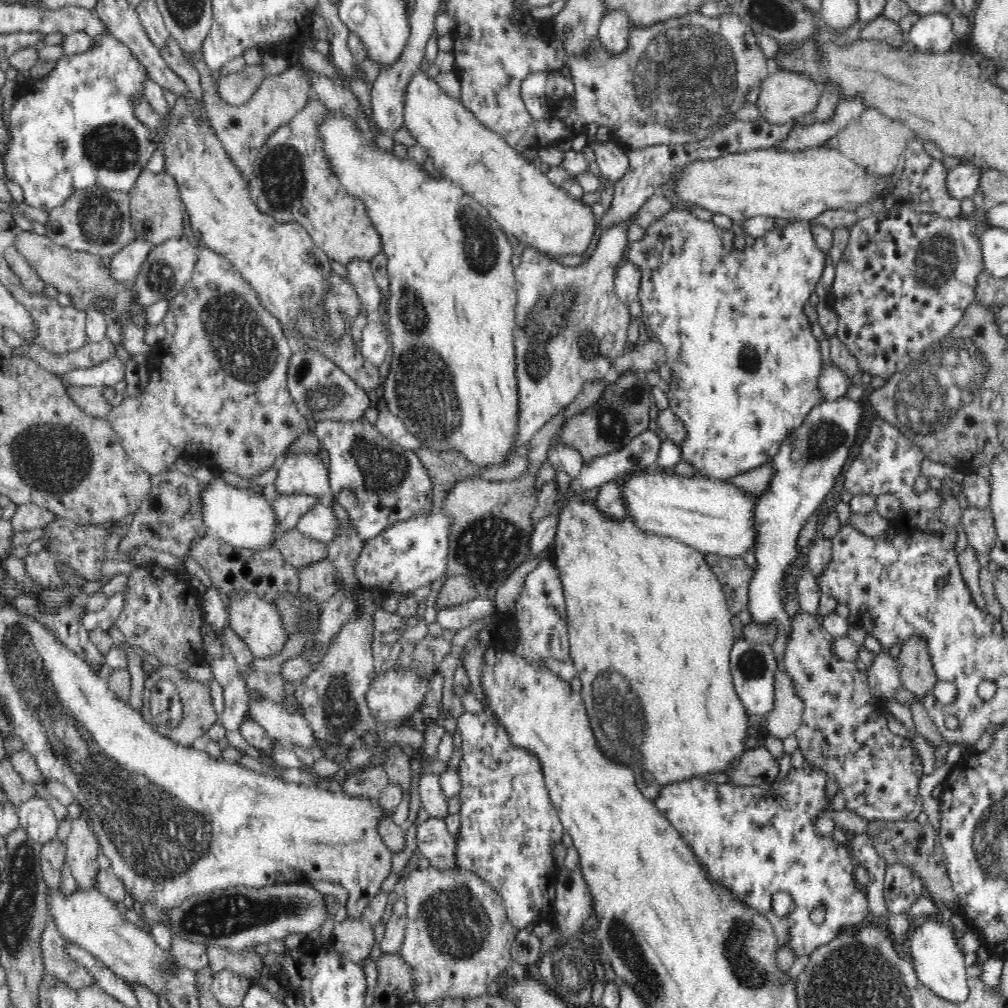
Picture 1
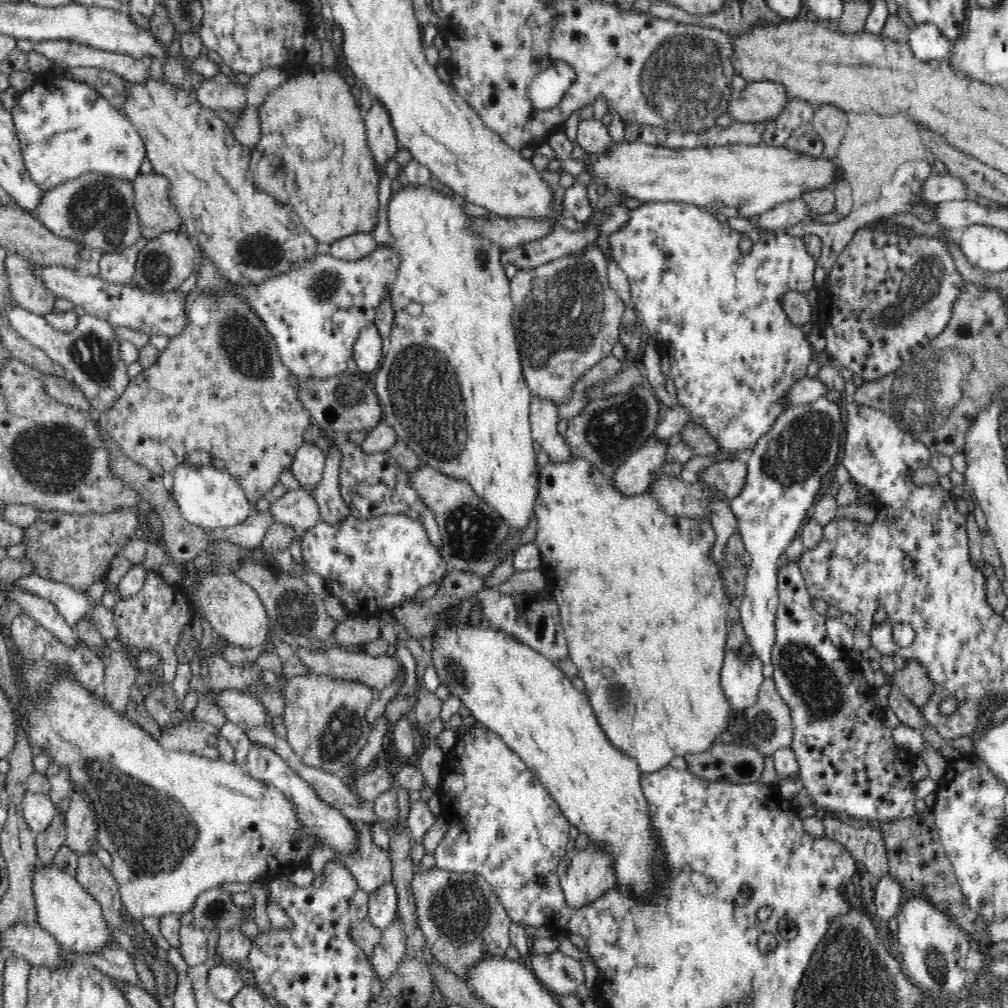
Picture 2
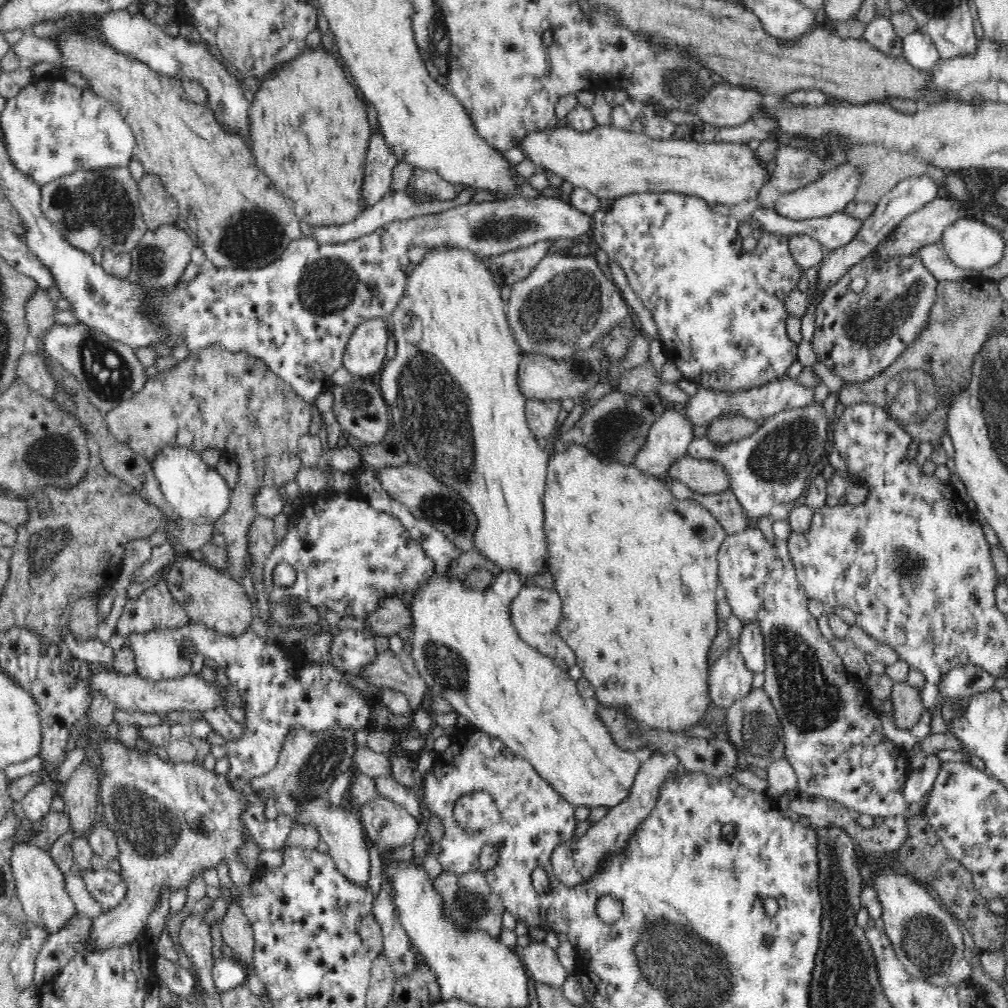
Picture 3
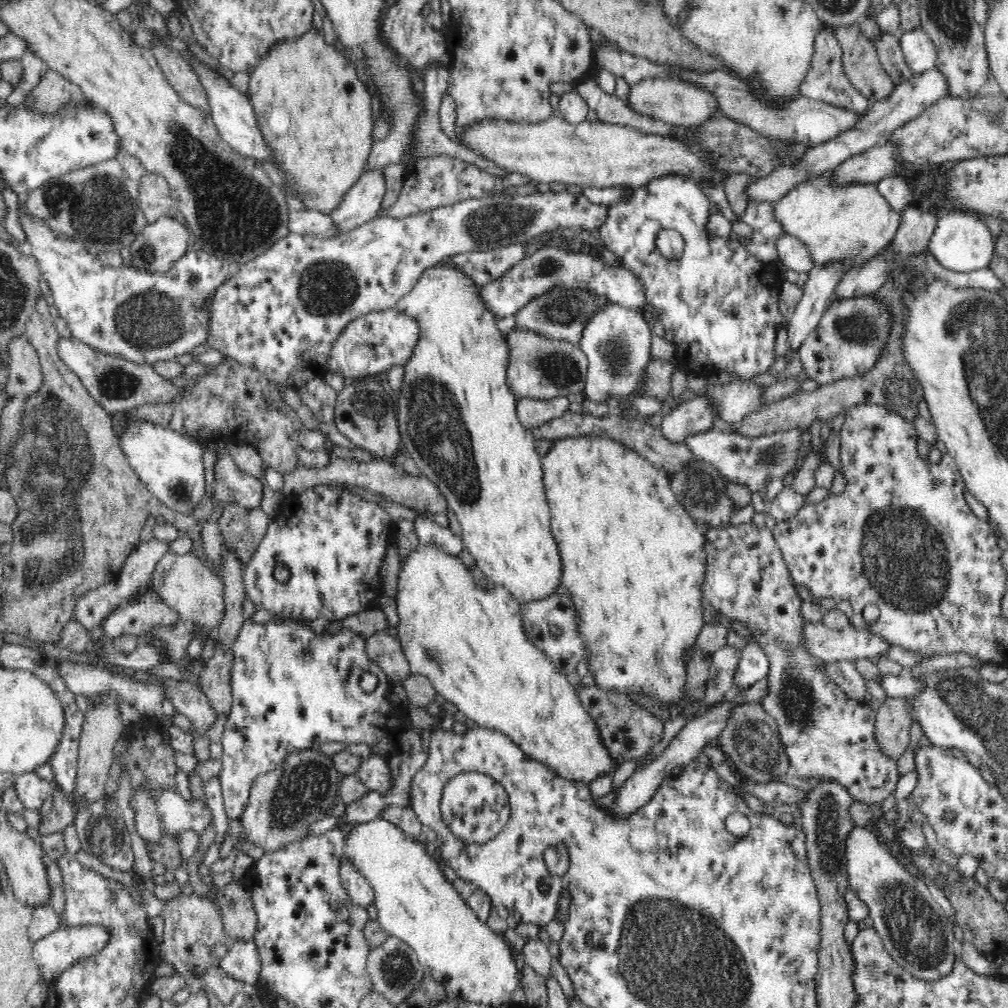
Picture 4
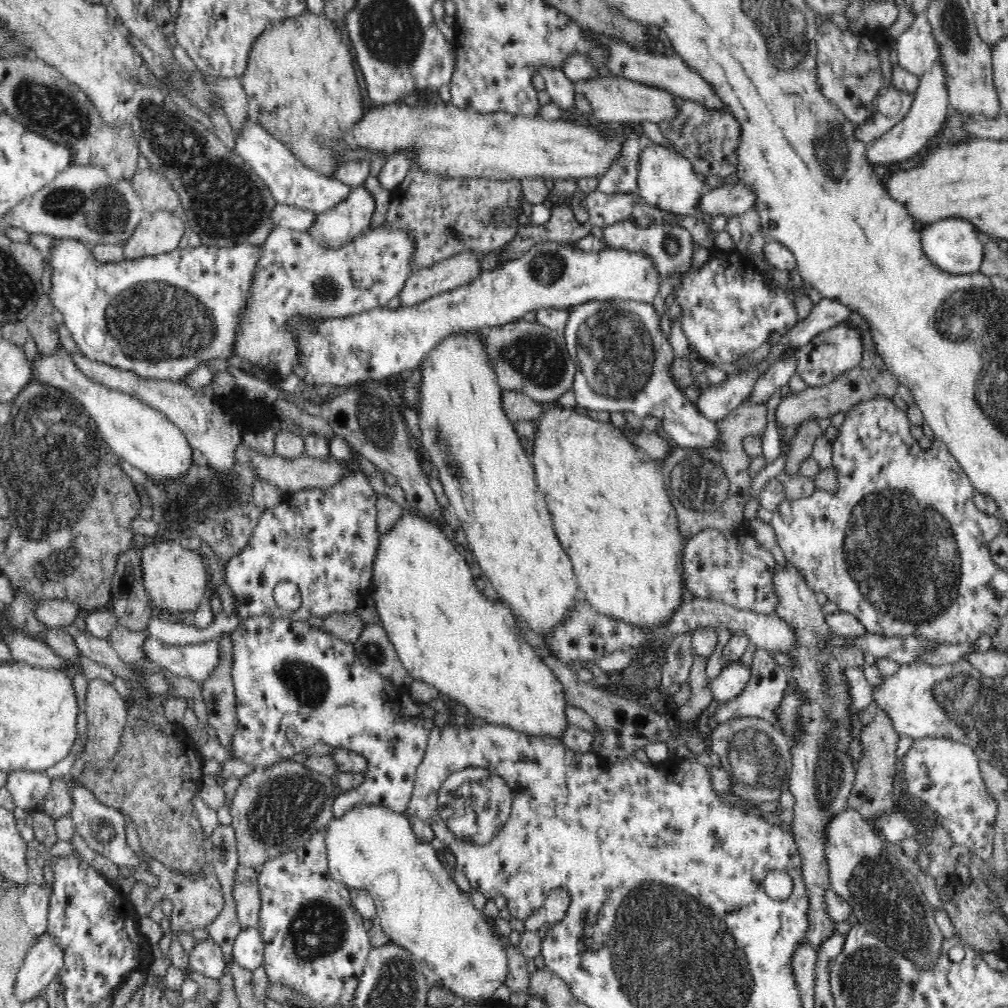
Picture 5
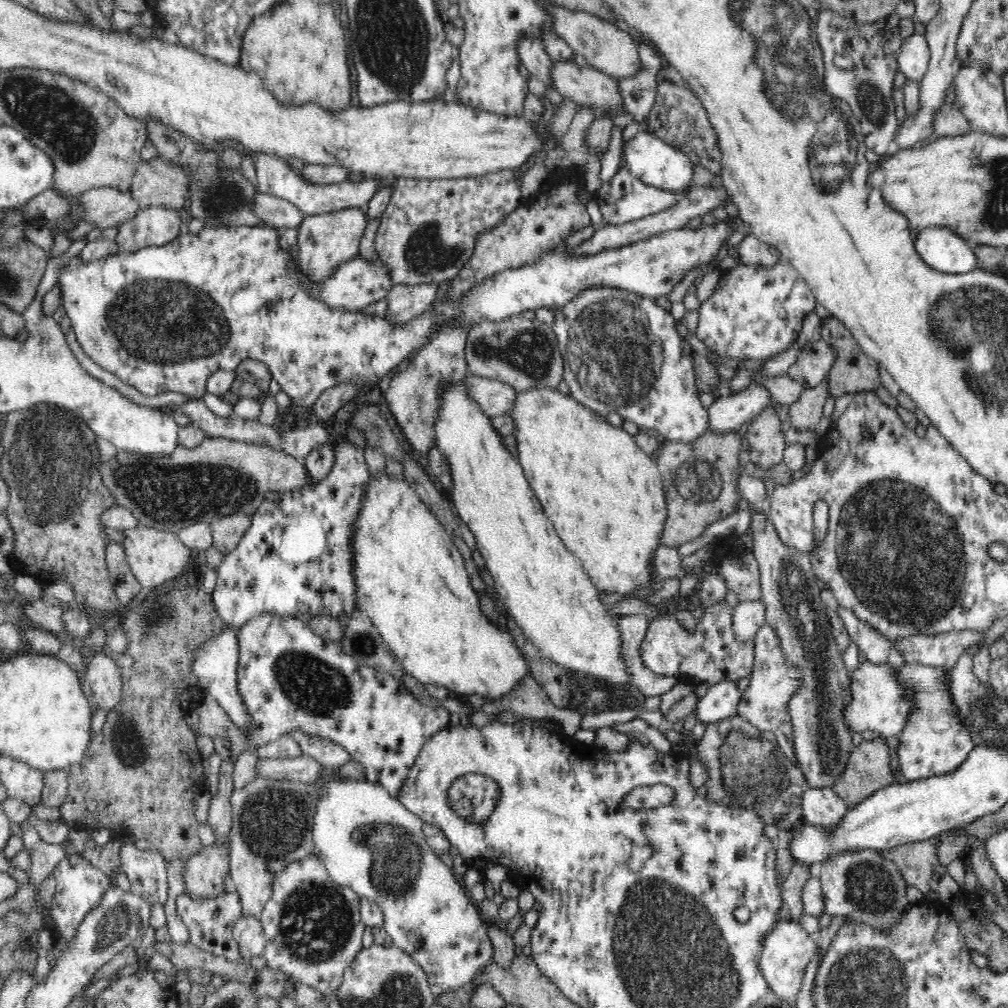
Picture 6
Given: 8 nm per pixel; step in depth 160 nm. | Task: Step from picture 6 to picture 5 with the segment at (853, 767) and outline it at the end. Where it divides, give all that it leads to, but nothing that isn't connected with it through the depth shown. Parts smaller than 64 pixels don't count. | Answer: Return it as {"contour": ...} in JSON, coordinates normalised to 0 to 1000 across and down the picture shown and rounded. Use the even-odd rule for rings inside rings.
{"contour":[[[870,706],[867,714],[854,724],[853,752],[849,754],[848,776],[843,786],[842,800],[853,809],[879,804],[887,800],[887,779],[889,776],[889,744],[892,729],[887,726],[879,706]]]}

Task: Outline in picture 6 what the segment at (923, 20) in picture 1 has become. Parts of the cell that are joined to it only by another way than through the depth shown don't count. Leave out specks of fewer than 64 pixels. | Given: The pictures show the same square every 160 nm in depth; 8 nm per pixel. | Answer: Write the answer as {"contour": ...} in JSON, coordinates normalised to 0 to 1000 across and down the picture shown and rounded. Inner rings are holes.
{"contour":[[[907,33],[894,46],[891,68],[900,78],[913,81],[923,64],[924,52],[918,35]]]}

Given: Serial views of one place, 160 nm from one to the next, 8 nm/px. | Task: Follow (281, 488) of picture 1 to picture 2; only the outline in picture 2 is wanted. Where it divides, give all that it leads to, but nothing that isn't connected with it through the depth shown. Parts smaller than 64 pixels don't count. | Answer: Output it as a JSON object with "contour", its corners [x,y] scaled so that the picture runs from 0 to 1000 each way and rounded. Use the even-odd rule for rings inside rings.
{"contour":[[[301,439],[292,449],[287,467],[303,487],[312,486],[319,476],[323,447],[319,440]]]}

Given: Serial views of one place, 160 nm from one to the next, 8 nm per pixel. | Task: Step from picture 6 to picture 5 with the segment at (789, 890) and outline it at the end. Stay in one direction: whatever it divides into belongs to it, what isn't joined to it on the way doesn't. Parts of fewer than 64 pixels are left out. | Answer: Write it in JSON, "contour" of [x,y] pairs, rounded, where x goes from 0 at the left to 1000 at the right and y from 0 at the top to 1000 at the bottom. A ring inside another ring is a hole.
{"contour":[[[782,557],[782,562],[774,563],[770,558],[765,563],[765,585],[769,591],[769,601],[767,602],[768,611],[779,617],[787,627],[787,642],[780,648],[789,655],[789,664],[786,664],[788,677],[792,679],[792,685],[798,687],[800,698],[795,698],[795,690],[791,690],[793,697],[789,704],[789,724],[788,736],[785,740],[787,762],[784,766],[782,784],[788,789],[788,814],[784,823],[788,828],[789,837],[792,838],[792,847],[795,851],[795,865],[798,876],[798,884],[801,891],[801,936],[810,943],[815,935],[819,935],[827,927],[827,913],[821,908],[821,898],[819,898],[819,885],[824,882],[821,875],[821,863],[816,851],[816,819],[821,817],[821,813],[833,806],[837,806],[842,800],[843,786],[848,776],[848,760],[846,753],[846,726],[845,726],[845,689],[841,674],[835,671],[835,663],[829,655],[831,649],[825,646],[825,625],[818,617],[817,605],[810,594],[809,587],[803,578],[799,576],[799,570],[794,563],[786,557]]]}

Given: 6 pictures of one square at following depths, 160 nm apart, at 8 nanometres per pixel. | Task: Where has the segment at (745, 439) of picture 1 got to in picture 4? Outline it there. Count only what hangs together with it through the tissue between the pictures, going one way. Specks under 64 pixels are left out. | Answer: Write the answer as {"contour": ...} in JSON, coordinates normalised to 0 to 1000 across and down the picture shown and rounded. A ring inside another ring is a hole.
{"contour":[[[662,172],[653,176],[645,178],[643,181],[638,182],[637,185],[627,189],[625,194],[620,197],[610,200],[608,203],[603,204],[602,214],[600,219],[594,224],[595,237],[594,239],[612,256],[617,257],[617,261],[622,266],[626,266],[629,270],[632,270],[633,274],[636,274],[637,282],[640,282],[641,286],[641,301],[643,306],[648,308],[654,313],[654,317],[657,318],[659,326],[665,327],[669,332],[668,342],[671,344],[671,361],[676,363],[682,369],[710,369],[710,367],[718,367],[722,371],[731,373],[733,377],[737,379],[746,379],[752,371],[758,371],[764,367],[764,363],[768,361],[770,357],[770,335],[772,328],[779,323],[779,320],[783,318],[783,314],[777,313],[774,311],[773,291],[775,290],[776,278],[773,271],[768,268],[766,263],[760,263],[758,260],[754,260],[751,256],[746,254],[732,238],[725,238],[724,235],[714,236],[706,233],[702,229],[702,216],[704,216],[704,197],[696,190],[693,184],[690,183],[683,174],[675,174],[673,172]],[[659,227],[672,228],[676,235],[679,237],[680,245],[679,252],[675,256],[670,258],[663,258],[653,248],[651,244],[651,236],[653,236],[653,230]]]}

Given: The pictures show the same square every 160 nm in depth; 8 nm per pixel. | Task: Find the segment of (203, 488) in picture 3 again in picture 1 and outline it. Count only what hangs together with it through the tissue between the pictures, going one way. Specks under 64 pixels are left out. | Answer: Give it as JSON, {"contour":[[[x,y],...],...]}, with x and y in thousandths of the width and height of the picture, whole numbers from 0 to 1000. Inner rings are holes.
{"contour":[[[217,471],[212,476],[212,480],[202,482],[200,494],[202,494],[202,521],[207,530],[227,538],[232,543],[262,546],[262,544],[270,544],[275,534],[280,532],[280,529],[275,531],[272,523],[274,509],[270,505],[269,497],[246,484],[230,484],[230,481],[222,480],[222,476]]]}

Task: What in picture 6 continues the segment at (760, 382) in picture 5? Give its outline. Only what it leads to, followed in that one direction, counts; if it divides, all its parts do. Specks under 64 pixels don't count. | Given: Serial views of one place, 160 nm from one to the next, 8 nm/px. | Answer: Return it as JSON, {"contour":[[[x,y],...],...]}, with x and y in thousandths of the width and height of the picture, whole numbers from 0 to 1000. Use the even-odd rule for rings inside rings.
{"contour":[[[750,381],[722,395],[712,395],[701,407],[701,427],[708,431],[726,430],[766,400],[762,385]]]}

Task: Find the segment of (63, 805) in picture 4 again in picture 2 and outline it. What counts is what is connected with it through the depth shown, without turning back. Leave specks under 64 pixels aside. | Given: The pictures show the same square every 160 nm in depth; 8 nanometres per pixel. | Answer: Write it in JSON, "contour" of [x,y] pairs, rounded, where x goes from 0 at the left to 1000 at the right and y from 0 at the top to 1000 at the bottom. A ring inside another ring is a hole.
{"contour":[[[57,808],[50,820],[36,827],[36,851],[44,858],[52,858],[56,845],[64,838],[64,835],[64,812],[63,809]]]}

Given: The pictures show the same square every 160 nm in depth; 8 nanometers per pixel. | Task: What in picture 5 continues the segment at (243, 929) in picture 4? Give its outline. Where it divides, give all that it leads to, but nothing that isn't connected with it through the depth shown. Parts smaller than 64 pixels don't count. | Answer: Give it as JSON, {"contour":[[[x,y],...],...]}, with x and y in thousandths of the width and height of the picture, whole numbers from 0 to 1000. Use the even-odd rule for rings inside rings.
{"contour":[[[283,755],[268,762],[255,763],[239,773],[228,809],[234,828],[234,844],[238,847],[231,890],[240,922],[254,920],[258,913],[259,881],[256,870],[260,860],[271,851],[298,841],[311,827],[323,821],[329,813],[334,789],[332,780],[327,771],[317,766],[311,766],[296,756]]]}

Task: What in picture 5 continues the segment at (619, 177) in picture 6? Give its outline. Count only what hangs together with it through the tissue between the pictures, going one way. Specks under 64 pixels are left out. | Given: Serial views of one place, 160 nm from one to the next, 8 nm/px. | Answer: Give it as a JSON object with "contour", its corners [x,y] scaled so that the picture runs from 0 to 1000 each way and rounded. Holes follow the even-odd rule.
{"contour":[[[590,188],[581,192],[578,204],[582,206],[584,221],[598,227],[625,216],[631,200],[635,202],[635,198],[636,194],[633,190],[599,192]]]}

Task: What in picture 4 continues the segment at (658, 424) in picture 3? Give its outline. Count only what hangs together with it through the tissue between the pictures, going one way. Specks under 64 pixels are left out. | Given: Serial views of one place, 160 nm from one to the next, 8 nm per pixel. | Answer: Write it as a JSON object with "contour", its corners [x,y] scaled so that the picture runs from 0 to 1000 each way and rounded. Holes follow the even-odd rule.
{"contour":[[[697,391],[677,401],[665,400],[656,414],[658,432],[665,438],[680,440],[678,435],[681,432],[706,425],[711,413],[707,405],[702,394]]]}

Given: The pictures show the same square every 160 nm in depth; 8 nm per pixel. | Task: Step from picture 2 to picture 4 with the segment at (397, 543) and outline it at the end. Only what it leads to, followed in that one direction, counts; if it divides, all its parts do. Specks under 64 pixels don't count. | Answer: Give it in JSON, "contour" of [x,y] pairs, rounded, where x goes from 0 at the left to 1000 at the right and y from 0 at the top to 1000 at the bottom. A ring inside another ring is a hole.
{"contour":[[[299,488],[292,491],[292,496],[288,491],[288,496],[282,496],[282,500],[279,500],[278,510],[274,512],[274,516],[270,516],[270,520],[266,520],[264,531],[257,538],[256,544],[253,544],[252,550],[241,559],[239,571],[244,591],[250,595],[254,603],[262,603],[262,605],[266,605],[272,610],[290,612],[293,615],[304,614],[310,616],[313,613],[332,615],[339,614],[345,609],[362,606],[367,601],[367,597],[380,588],[380,581],[377,578],[377,562],[379,562],[381,552],[383,552],[383,542],[389,537],[391,529],[392,519],[387,515],[387,510],[383,509],[381,503],[373,500],[369,502],[367,497],[361,498],[359,493],[351,492],[350,488]],[[276,559],[284,561],[288,564],[288,573],[286,573],[284,579],[278,579],[272,573],[272,563]]]}

